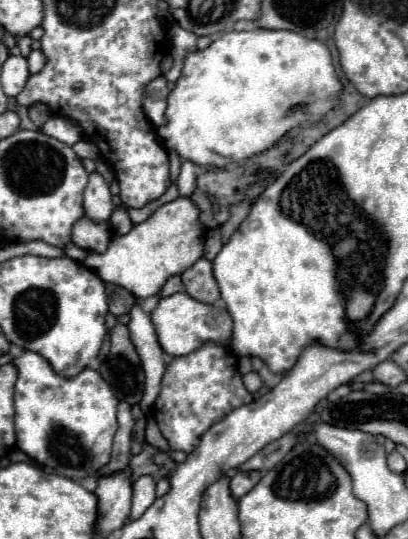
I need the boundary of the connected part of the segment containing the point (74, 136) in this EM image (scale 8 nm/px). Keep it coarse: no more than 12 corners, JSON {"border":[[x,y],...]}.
{"border":[[51,116],[43,128],[47,136],[73,146],[83,138],[79,124]]}

